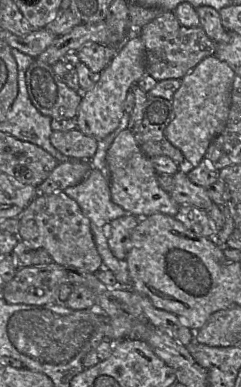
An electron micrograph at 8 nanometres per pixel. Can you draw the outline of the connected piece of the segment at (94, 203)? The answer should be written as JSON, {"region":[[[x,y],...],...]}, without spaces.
{"region":[[[124,112],[119,126],[108,136],[98,140],[98,147],[95,155],[89,162],[92,167],[87,176],[77,185],[66,188],[65,193],[74,199],[80,206],[82,213],[89,219],[91,231],[94,236],[97,251],[102,258],[102,269],[109,269],[116,277],[118,286],[131,288],[130,275],[125,260],[117,259],[108,245],[108,229],[111,222],[121,216],[130,214],[111,199],[109,181],[106,174],[106,155],[115,137],[124,129],[128,128],[130,114]]]}

